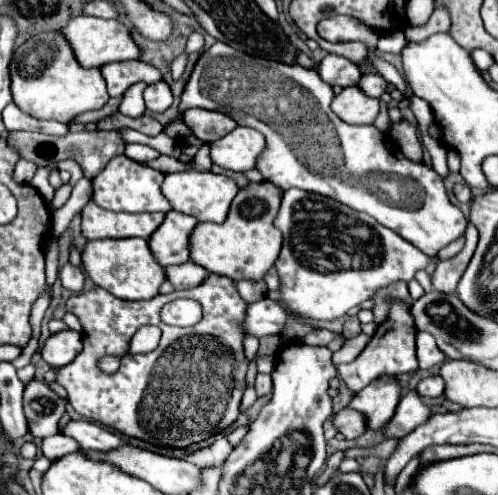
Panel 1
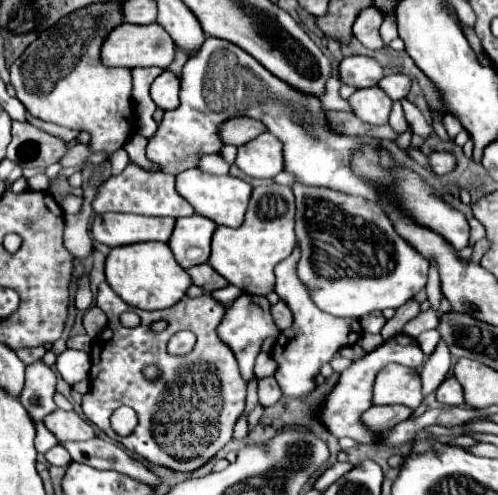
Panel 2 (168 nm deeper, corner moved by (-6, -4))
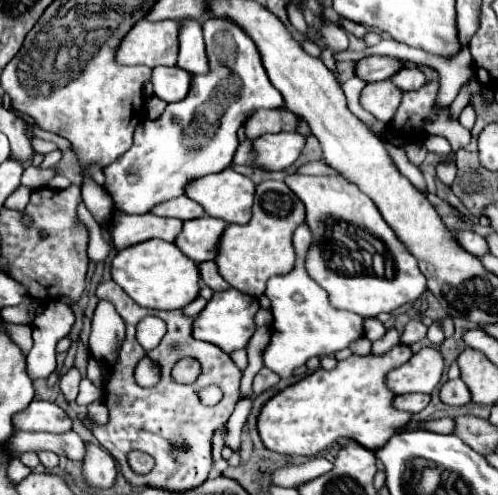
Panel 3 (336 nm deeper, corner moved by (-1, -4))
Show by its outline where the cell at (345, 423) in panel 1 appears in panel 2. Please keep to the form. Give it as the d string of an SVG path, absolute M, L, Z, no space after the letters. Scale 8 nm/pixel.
M371 406L363 412L361 422L371 428L373 432L385 432L399 422L407 420L413 414L413 410L407 410L405 406Z

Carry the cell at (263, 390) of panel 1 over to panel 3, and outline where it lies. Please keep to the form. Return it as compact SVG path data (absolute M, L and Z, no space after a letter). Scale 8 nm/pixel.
M262 368L256 376L254 376L254 394L260 394L272 386L276 386L280 380L280 376L276 372L270 372L270 368Z

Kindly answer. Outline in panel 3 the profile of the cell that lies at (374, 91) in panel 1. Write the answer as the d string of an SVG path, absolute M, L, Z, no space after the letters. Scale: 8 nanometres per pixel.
M404 68L404 70L400 70L398 74L394 74L392 82L394 82L400 90L404 90L404 92L406 92L406 90L418 90L418 88L424 86L426 76L424 76L424 72L422 72L420 68Z

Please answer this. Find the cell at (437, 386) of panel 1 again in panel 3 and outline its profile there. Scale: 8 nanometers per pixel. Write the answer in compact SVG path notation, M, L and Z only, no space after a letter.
M458 378L458 380L448 380L442 390L440 390L440 400L448 406L464 406L470 402L470 390L468 386Z

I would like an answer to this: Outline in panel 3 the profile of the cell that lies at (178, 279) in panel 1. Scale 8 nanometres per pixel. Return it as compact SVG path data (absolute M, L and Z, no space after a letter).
M202 262L200 264L200 278L214 292L222 292L222 290L228 290L230 288L230 284L220 276L216 262Z

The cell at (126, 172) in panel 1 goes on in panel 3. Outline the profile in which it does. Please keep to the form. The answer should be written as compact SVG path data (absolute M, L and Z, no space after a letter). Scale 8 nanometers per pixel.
M188 196L182 198L174 198L170 202L158 204L152 214L156 216L170 216L170 218L180 218L180 220L194 220L194 218L202 218L206 212L202 210L202 206L194 200L190 200Z

